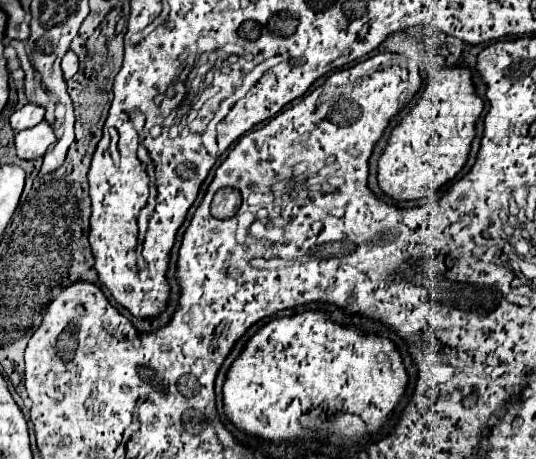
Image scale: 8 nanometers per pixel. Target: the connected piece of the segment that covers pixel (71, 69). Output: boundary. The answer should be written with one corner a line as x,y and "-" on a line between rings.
72,50
66,52
62,58
62,72
64,72
66,80
70,80
78,72
78,56

